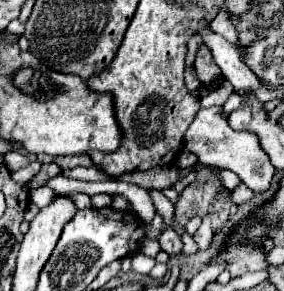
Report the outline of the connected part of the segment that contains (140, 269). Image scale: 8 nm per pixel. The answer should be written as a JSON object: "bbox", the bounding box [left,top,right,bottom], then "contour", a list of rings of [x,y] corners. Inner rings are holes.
{"bbox":[132,252,155,275],"contour":[[[141,252],[132,258],[132,270],[143,275],[149,274],[155,264],[155,259],[147,257]]]}

